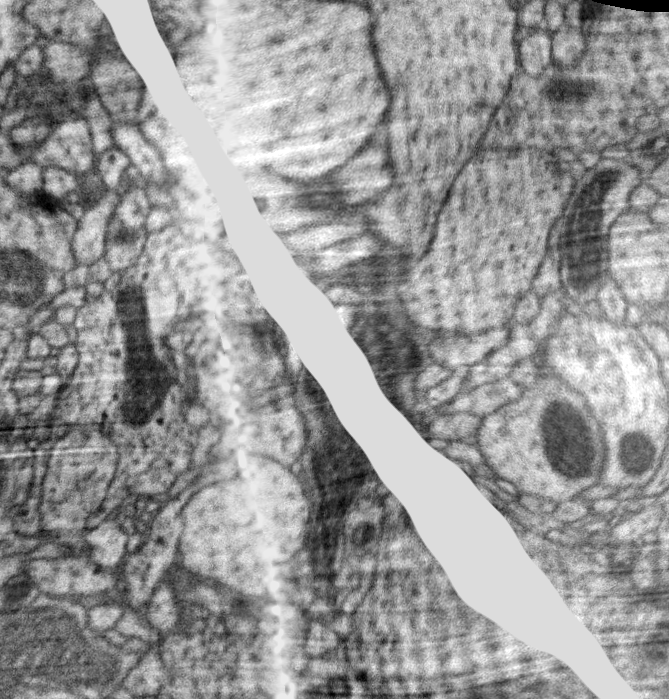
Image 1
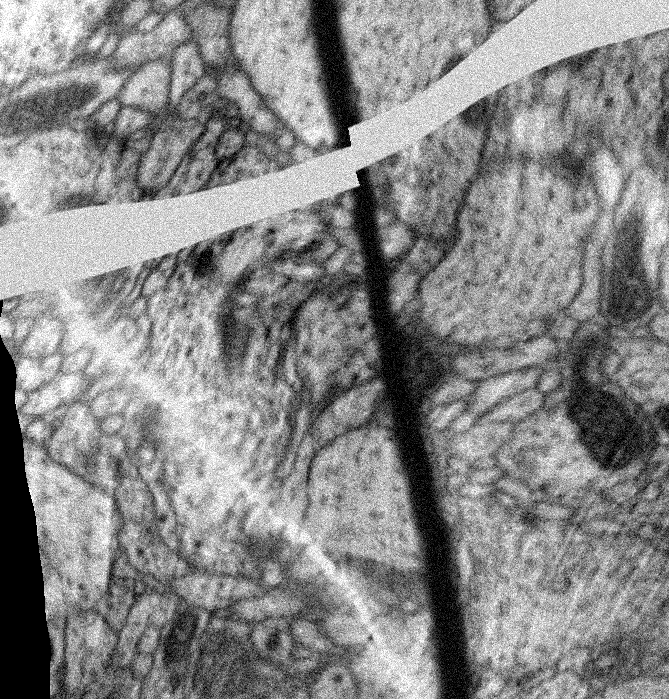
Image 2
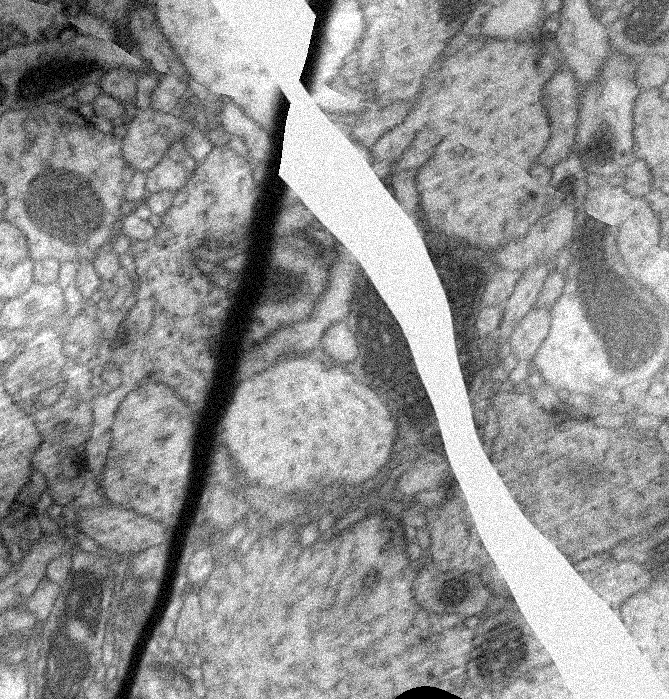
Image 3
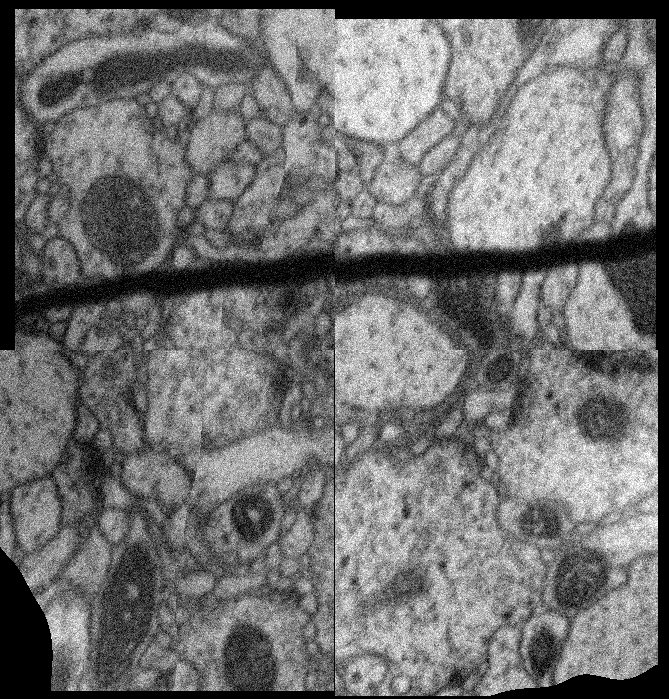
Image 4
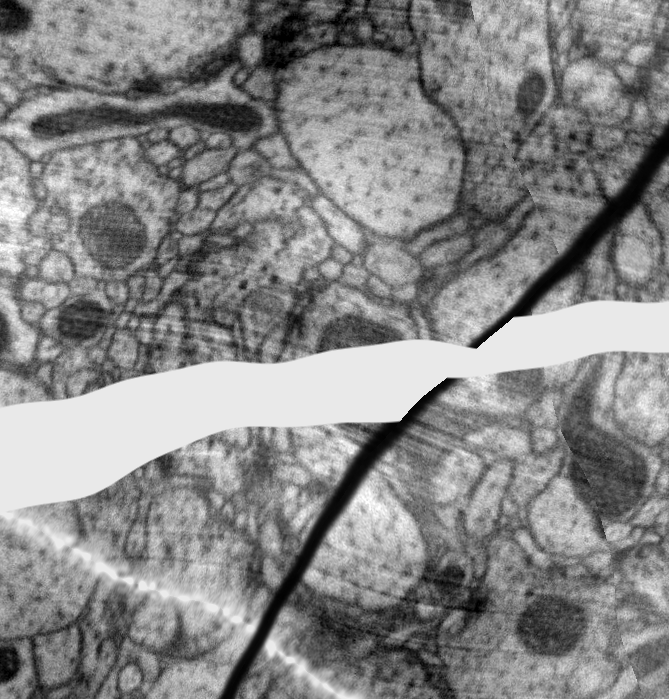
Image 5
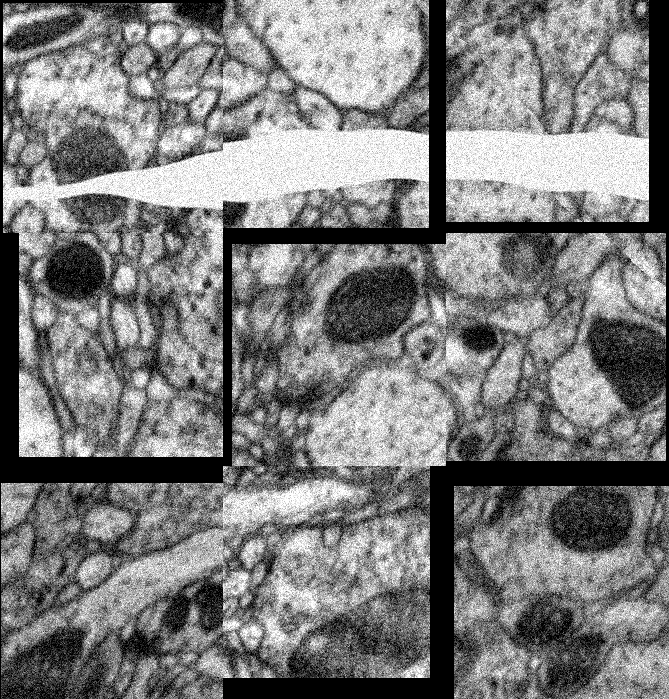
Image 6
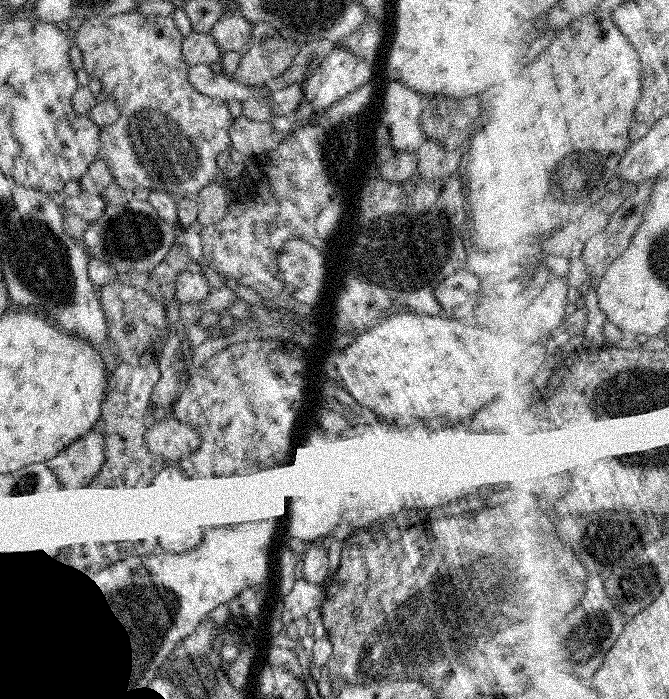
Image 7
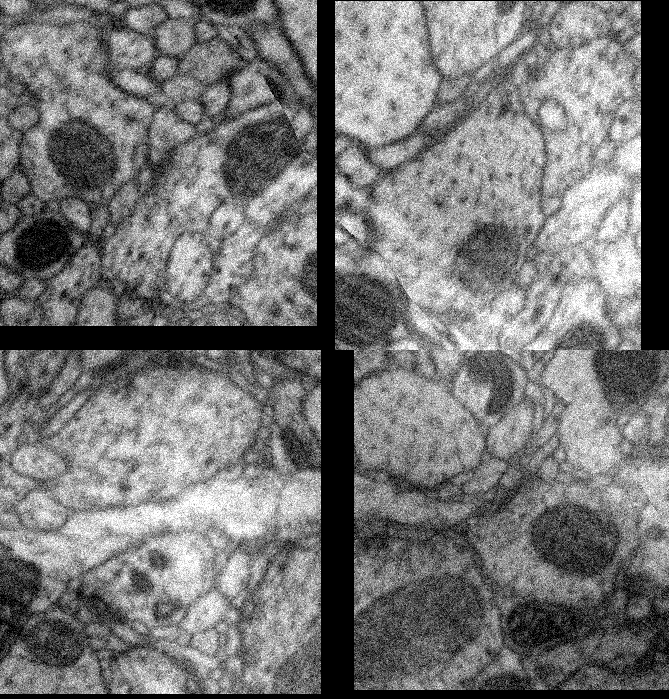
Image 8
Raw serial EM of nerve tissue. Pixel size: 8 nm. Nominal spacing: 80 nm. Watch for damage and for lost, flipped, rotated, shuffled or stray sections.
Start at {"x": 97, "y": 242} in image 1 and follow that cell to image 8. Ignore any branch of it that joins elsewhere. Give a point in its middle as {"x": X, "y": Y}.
{"x": 214, "y": 61}

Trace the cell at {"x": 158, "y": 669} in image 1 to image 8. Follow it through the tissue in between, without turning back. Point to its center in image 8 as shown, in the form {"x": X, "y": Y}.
{"x": 207, "y": 613}

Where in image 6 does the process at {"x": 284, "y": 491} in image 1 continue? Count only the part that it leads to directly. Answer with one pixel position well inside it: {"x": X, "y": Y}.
{"x": 380, "y": 432}

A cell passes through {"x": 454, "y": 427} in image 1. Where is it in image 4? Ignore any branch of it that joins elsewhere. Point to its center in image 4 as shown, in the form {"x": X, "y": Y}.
{"x": 563, "y": 277}

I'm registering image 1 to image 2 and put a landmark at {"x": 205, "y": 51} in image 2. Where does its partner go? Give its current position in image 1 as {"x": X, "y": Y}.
{"x": 118, "y": 121}

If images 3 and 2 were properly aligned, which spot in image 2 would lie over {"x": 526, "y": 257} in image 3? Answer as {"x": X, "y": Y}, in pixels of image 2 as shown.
{"x": 503, "y": 367}

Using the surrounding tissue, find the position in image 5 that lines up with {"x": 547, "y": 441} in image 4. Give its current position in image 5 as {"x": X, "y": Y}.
{"x": 492, "y": 650}

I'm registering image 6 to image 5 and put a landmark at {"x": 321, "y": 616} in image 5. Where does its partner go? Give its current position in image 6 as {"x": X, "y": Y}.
{"x": 337, "y": 489}

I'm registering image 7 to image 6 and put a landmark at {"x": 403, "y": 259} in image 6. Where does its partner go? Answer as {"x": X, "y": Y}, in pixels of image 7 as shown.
{"x": 439, "y": 204}

